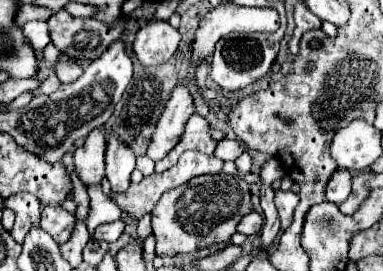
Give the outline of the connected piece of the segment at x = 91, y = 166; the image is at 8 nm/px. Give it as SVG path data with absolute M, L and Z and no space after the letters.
M92 131L84 145L74 151L74 165L76 175L80 181L90 185L102 185L104 179L104 151L106 151L106 135L104 131Z

